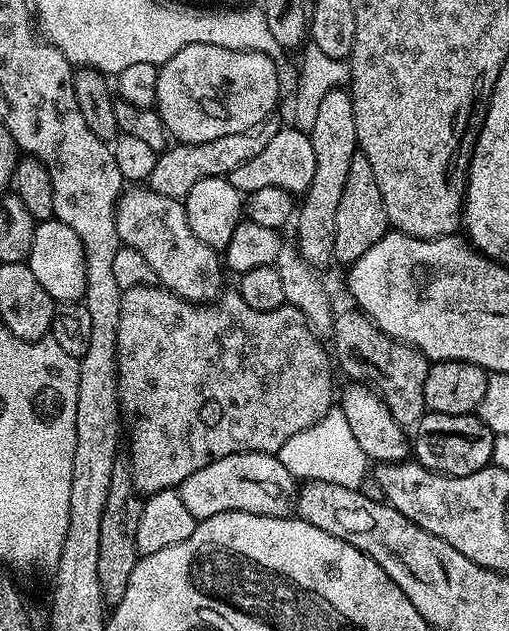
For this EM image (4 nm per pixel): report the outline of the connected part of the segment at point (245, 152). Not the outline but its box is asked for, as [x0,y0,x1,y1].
[148,117,280,200]

